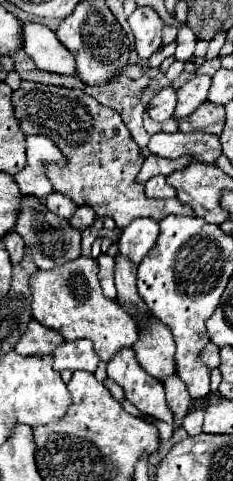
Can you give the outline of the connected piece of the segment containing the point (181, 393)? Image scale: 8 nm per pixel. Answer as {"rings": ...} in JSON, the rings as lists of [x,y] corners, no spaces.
{"rings":[[[177,373],[169,375],[167,379],[163,379],[163,387],[165,387],[165,395],[167,395],[167,405],[175,413],[175,425],[181,427],[183,417],[187,415],[187,409],[191,407],[191,397],[187,393],[187,387],[179,379]]]}

